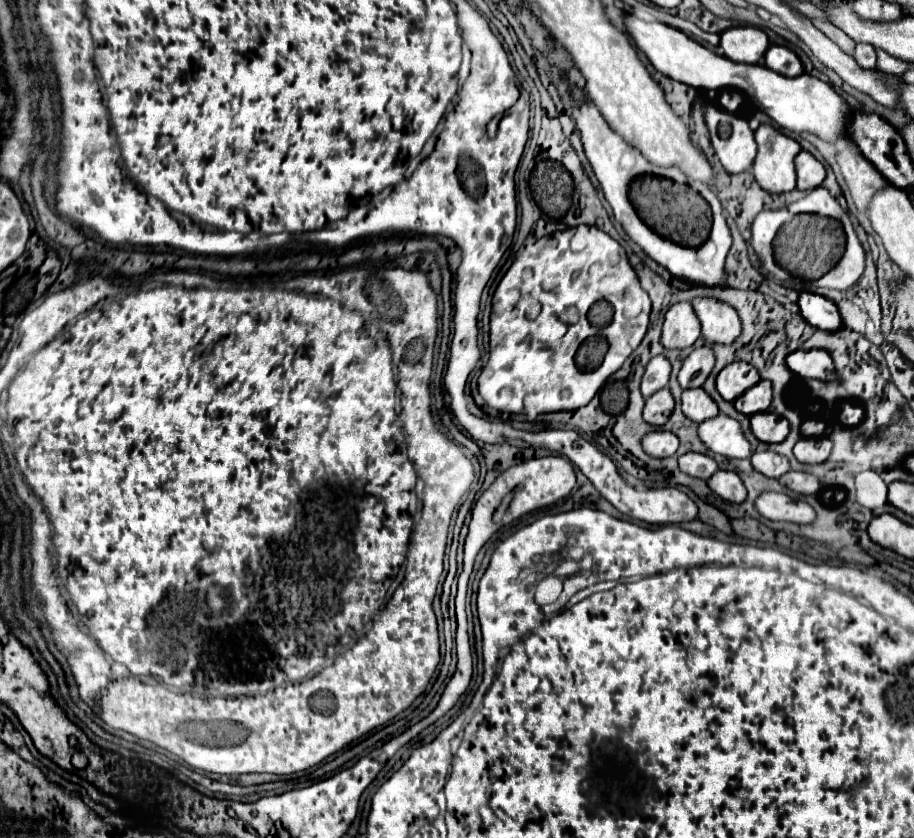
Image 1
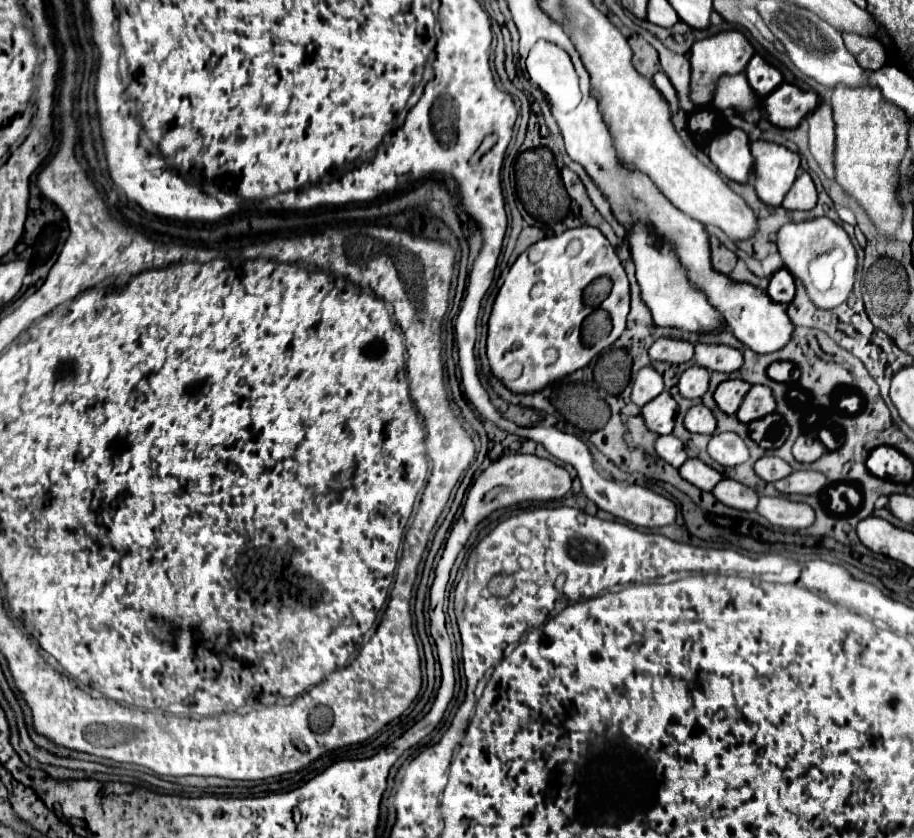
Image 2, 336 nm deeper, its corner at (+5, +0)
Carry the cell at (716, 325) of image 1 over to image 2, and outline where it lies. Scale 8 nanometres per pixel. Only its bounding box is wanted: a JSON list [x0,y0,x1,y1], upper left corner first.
[695,344,743,372]

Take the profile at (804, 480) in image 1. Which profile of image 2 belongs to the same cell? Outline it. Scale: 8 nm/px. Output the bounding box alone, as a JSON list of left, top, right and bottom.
[775,470,827,494]

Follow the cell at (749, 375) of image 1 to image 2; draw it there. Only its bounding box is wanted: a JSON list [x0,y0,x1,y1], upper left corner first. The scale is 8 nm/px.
[715,380,751,416]

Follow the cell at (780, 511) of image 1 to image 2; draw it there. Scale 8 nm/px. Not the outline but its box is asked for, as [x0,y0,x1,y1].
[757,496,815,528]

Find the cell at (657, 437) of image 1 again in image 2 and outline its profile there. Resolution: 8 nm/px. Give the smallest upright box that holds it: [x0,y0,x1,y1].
[655,434,687,468]

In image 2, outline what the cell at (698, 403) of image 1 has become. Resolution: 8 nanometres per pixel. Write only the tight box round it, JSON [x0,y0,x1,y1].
[685,404,715,434]

